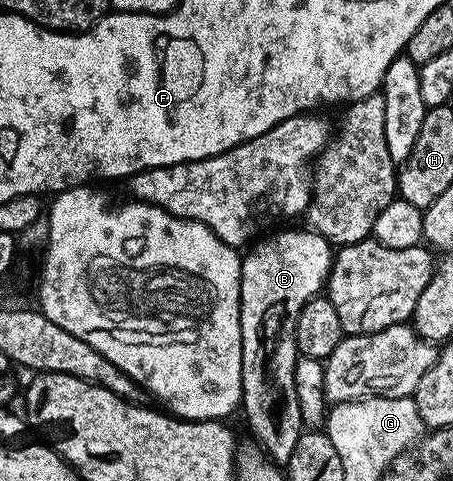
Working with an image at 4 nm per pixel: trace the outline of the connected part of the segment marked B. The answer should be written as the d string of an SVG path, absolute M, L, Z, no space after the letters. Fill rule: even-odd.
M304 227L302 231L282 231L273 239L258 244L247 256L244 255L241 267L241 385L242 385L242 414L250 427L253 442L257 443L275 463L285 465L292 457L292 449L296 449L296 441L302 435L304 424L300 413L299 401L296 399L295 365L299 361L297 339L295 337L295 325L298 323L299 314L304 305L315 298L327 284L332 262L332 245L327 239L315 231Z

